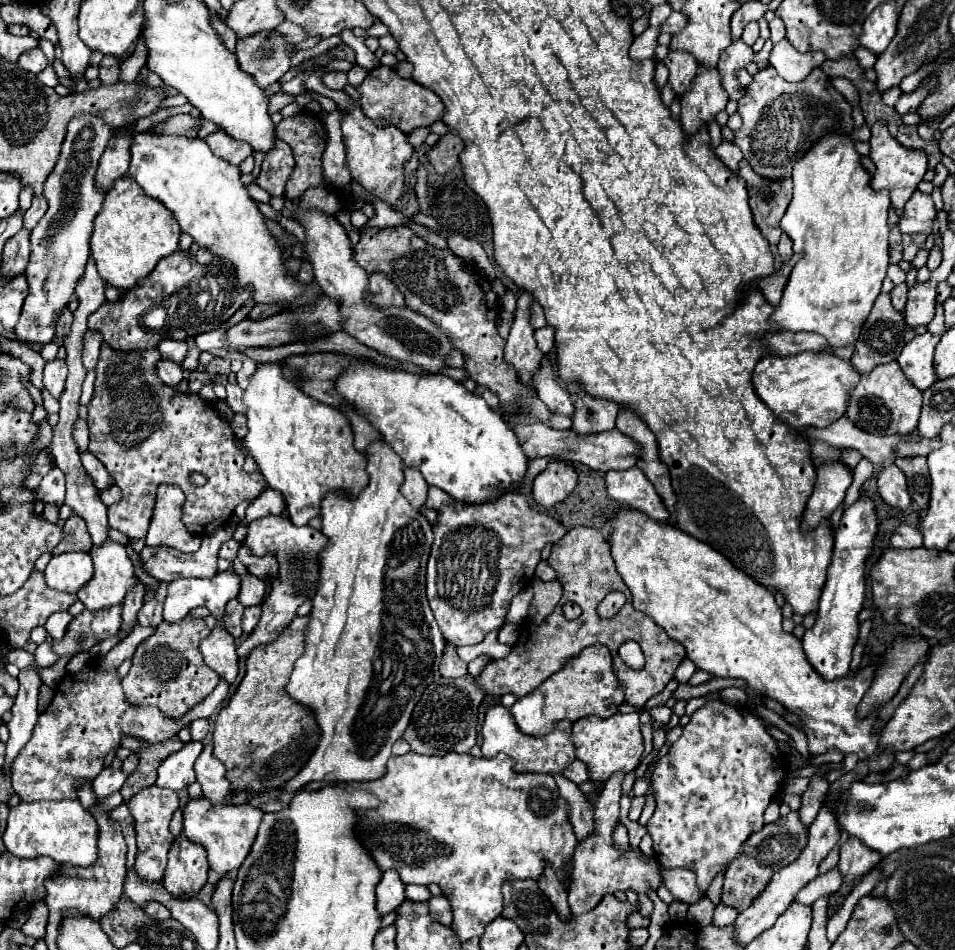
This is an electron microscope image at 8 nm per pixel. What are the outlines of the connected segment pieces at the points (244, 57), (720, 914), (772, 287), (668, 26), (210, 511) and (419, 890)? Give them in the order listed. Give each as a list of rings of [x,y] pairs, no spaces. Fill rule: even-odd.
[[[275,30],[237,40],[239,68],[253,76],[259,88],[277,82],[291,68],[289,58],[291,52],[287,50],[287,42]]]
[[[719,904],[719,906],[715,908],[715,914],[713,914],[713,924],[715,924],[715,926],[729,926],[729,924],[735,922],[737,914],[739,914],[739,912],[737,912],[735,908],[725,906],[725,904]]]
[[[795,254],[795,256],[793,256],[789,262],[785,262],[785,264],[775,272],[775,274],[771,274],[771,276],[759,280],[757,286],[761,288],[761,292],[765,294],[765,298],[769,300],[769,304],[777,306],[777,304],[781,302],[783,288],[785,288],[787,280],[789,280],[789,274],[791,274],[793,266],[795,266],[799,260],[801,260],[801,254]]]
[[[671,12],[669,20],[665,20],[665,24],[661,24],[661,32],[675,34],[675,32],[681,32],[681,28],[685,28],[685,24],[687,24],[685,14],[681,14],[681,12]]]
[[[109,344],[101,346],[101,356],[97,362],[97,380],[95,392],[89,402],[89,416],[87,424],[91,430],[91,444],[89,452],[97,456],[97,460],[107,468],[115,484],[123,490],[123,500],[115,506],[109,506],[109,526],[123,532],[129,540],[145,538],[147,536],[147,512],[155,508],[157,488],[161,484],[177,486],[185,492],[183,504],[183,524],[195,536],[207,536],[213,528],[225,526],[235,506],[243,500],[255,500],[265,480],[259,472],[247,474],[243,470],[245,456],[233,442],[231,426],[221,420],[217,410],[203,402],[199,394],[183,394],[177,388],[163,384],[155,372],[155,364],[161,360],[157,350],[139,350],[139,352],[117,352]],[[191,472],[201,472],[207,478],[207,484],[197,488],[189,482]]]
[[[407,884],[405,886],[405,896],[407,899],[415,902],[426,902],[430,900],[432,894],[428,890],[427,886]]]

